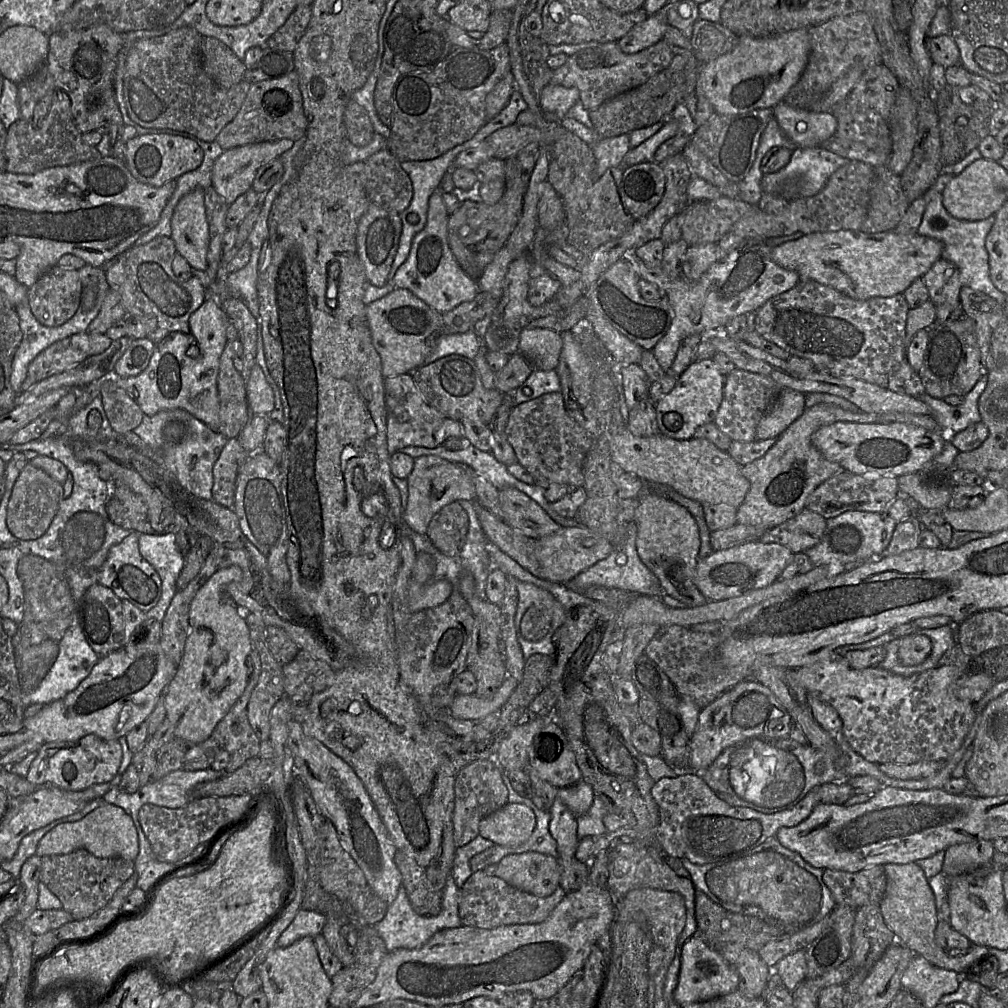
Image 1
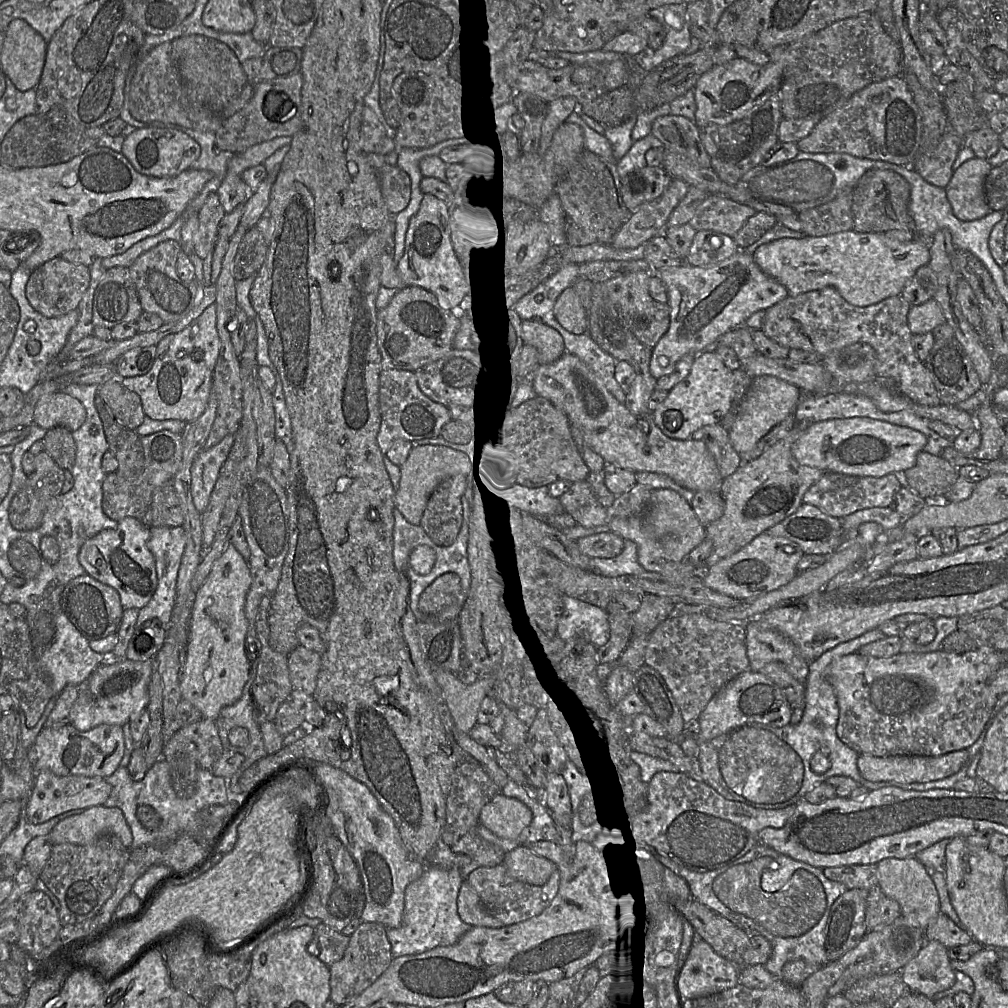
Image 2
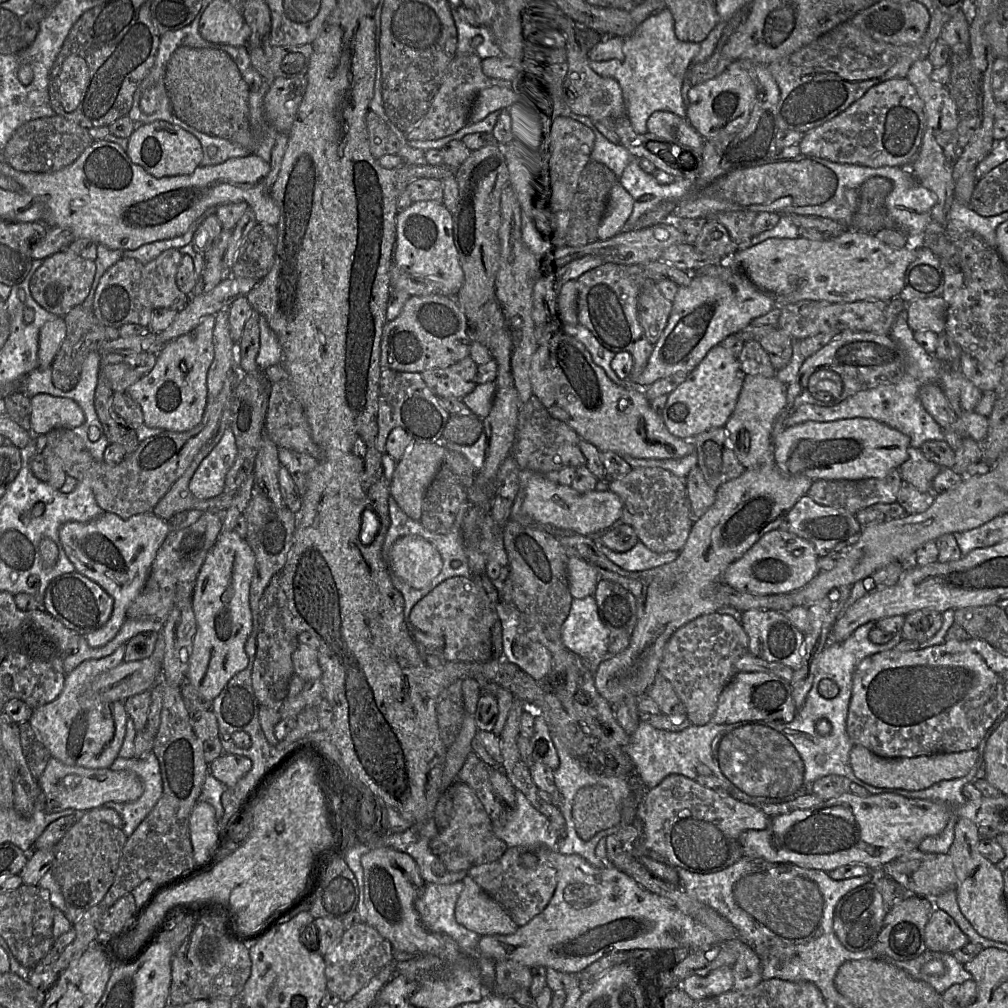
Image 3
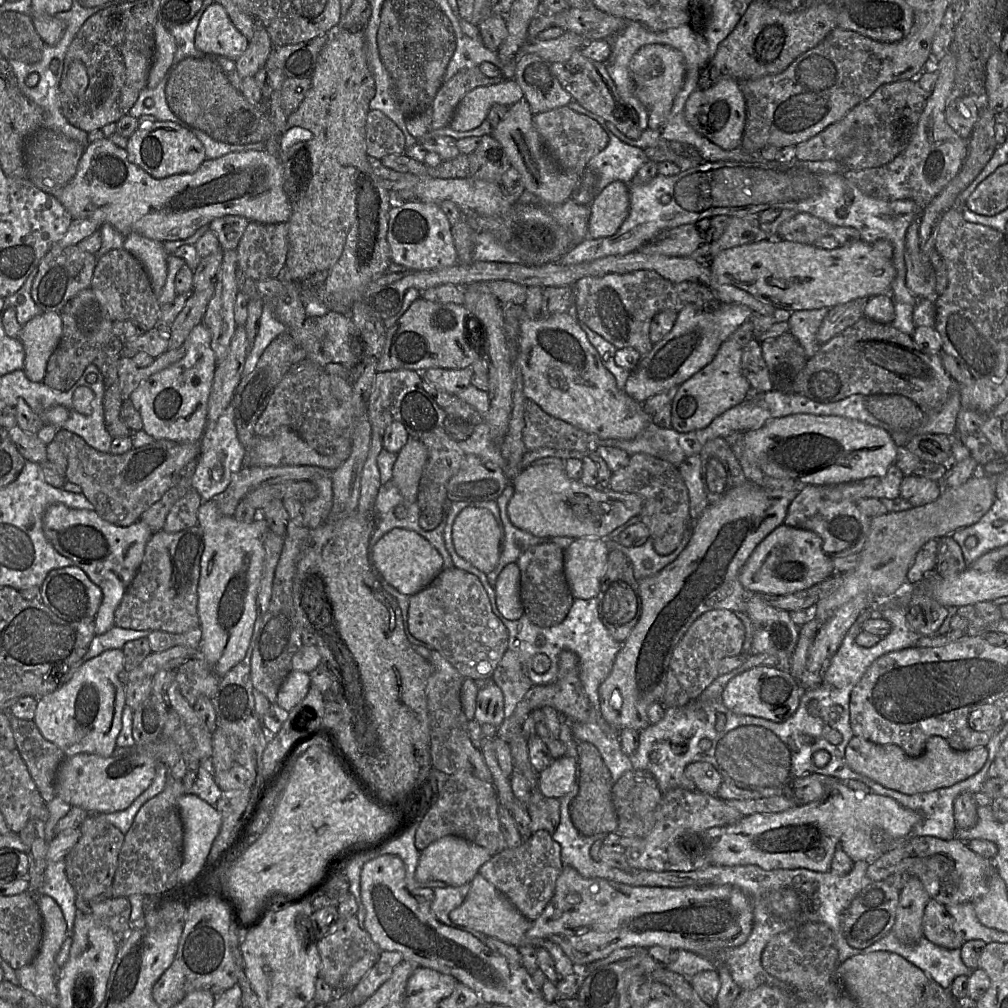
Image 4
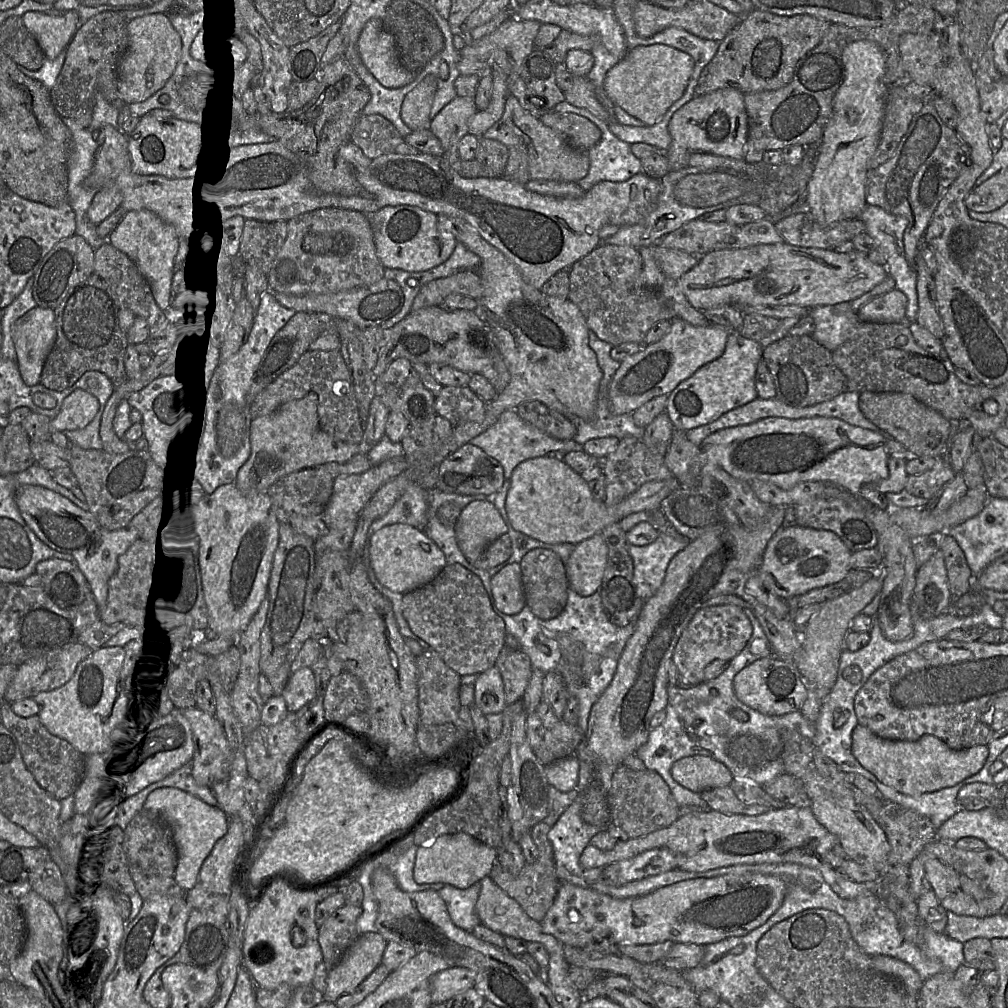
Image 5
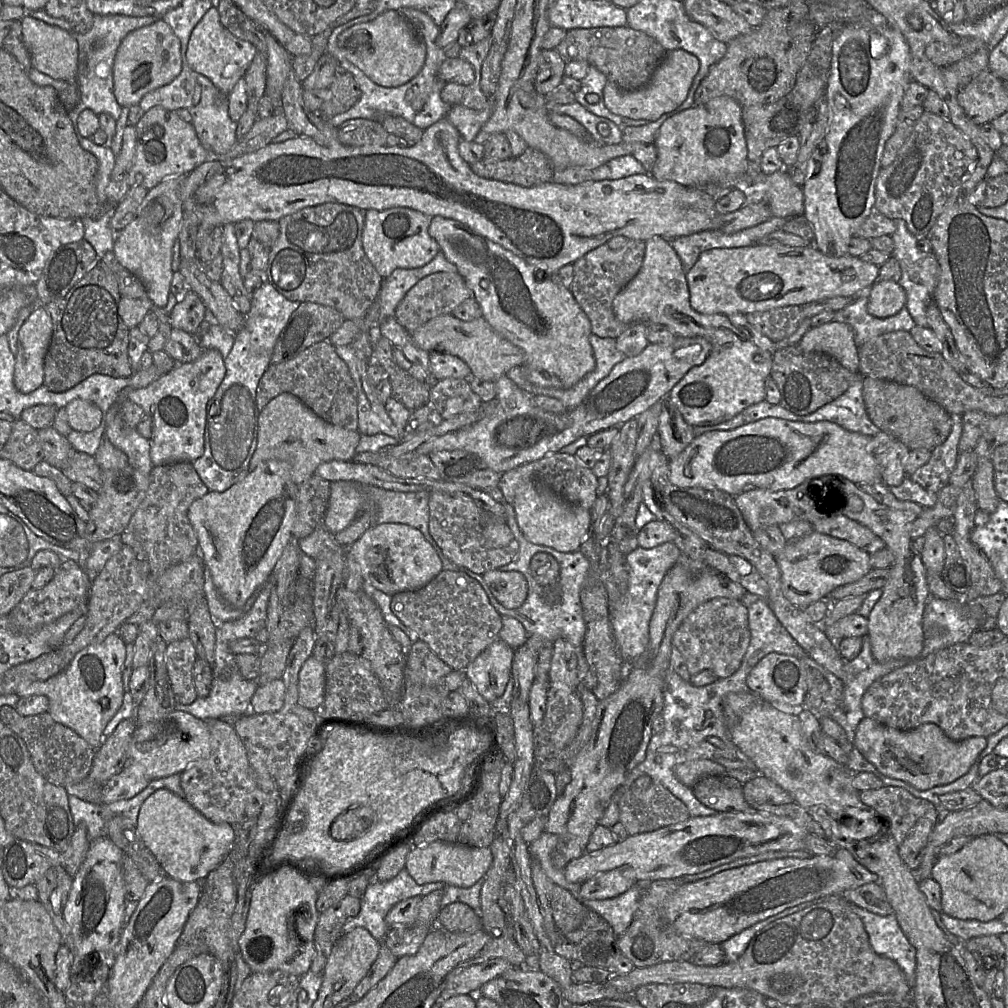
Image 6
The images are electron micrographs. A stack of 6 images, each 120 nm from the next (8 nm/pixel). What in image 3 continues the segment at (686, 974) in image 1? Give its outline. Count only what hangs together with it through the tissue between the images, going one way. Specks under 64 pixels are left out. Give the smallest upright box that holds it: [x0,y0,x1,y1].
[680,966,733,1001]

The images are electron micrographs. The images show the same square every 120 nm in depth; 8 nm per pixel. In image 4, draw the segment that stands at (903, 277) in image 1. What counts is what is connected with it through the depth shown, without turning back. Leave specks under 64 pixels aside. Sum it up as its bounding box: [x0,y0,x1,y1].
[710,238,896,312]

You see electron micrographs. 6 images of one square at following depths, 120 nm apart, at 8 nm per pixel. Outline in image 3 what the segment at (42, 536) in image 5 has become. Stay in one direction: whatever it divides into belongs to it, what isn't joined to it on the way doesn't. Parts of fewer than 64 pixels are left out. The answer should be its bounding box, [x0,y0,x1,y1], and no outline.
[59,512,171,647]

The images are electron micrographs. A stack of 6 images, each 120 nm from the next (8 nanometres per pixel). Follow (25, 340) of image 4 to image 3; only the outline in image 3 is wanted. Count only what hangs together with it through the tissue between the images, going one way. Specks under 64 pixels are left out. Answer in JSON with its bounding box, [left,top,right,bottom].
[38,317,66,368]

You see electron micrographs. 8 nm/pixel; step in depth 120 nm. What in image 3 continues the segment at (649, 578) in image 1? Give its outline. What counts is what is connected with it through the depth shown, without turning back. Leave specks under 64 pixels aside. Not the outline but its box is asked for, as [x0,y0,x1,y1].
[599,541,680,572]

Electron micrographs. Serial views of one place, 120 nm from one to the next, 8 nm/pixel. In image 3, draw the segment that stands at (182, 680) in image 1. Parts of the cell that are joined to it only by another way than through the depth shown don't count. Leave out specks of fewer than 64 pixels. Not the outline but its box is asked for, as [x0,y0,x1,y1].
[186,530,255,701]

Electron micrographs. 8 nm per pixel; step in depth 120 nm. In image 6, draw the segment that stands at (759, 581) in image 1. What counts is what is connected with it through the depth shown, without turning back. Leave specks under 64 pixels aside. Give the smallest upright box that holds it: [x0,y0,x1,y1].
[776,531,872,609]

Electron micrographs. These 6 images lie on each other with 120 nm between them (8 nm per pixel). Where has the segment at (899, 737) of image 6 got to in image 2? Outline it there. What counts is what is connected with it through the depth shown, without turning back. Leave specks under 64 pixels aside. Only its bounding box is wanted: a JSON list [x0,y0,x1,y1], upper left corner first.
[857,749,968,783]

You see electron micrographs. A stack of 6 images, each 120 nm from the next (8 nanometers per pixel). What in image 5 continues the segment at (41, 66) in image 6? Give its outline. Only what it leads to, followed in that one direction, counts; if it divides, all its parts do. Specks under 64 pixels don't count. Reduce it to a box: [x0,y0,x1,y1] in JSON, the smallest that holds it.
[22,11,80,60]

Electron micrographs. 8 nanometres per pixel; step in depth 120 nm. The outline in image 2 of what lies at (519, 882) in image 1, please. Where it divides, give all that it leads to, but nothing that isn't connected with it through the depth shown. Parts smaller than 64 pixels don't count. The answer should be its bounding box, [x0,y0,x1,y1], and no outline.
[503,846,557,886]

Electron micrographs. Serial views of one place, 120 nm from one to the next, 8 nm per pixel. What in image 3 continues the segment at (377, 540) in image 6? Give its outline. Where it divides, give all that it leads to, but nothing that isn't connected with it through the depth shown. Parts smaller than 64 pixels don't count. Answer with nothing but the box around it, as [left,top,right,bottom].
[389,535,443,589]

